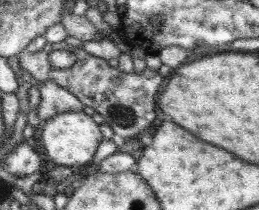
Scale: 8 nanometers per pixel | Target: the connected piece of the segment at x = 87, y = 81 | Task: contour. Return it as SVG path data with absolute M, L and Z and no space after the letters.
M47 43L40 52L33 54L25 50L19 56L23 69L31 74L34 82L51 80L65 88L74 94L84 107L95 109L105 119L104 124L109 125L115 134L119 134L126 140L133 140L142 132L154 128L157 124L155 96L158 96L159 86L164 80L158 70L146 67L140 74L137 72L125 74L117 67L109 66L107 61L96 58L73 45L67 50L75 54L75 63L66 70L58 70L49 61L49 54L54 52L55 48L57 48L55 44Z

